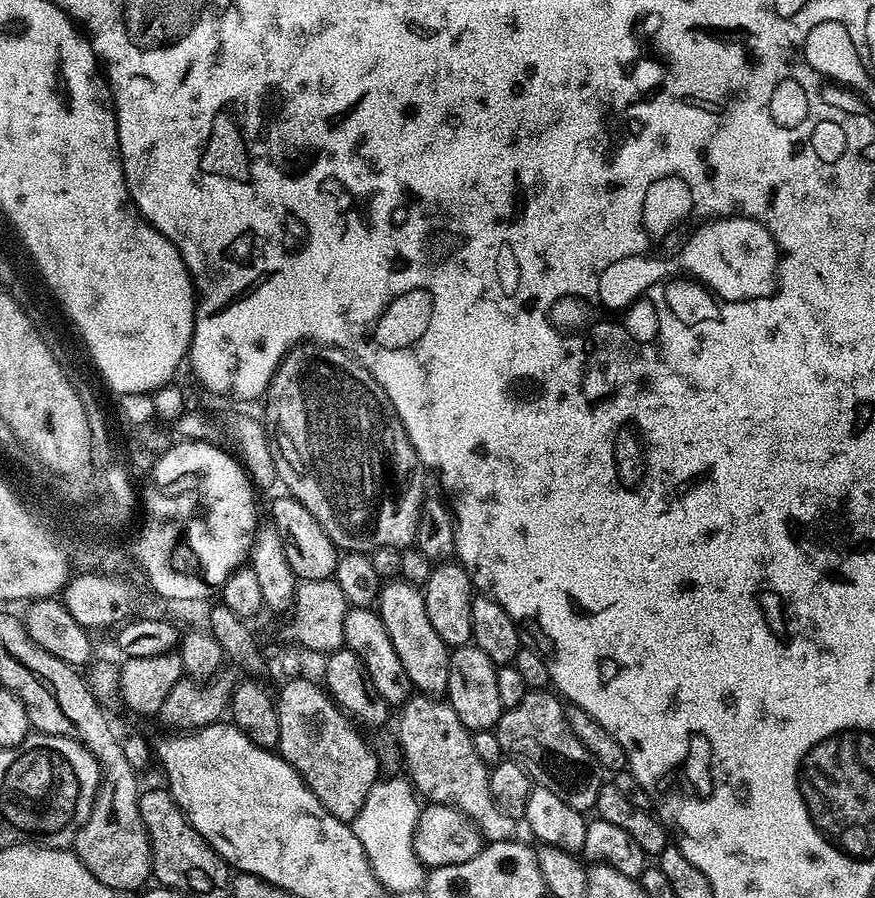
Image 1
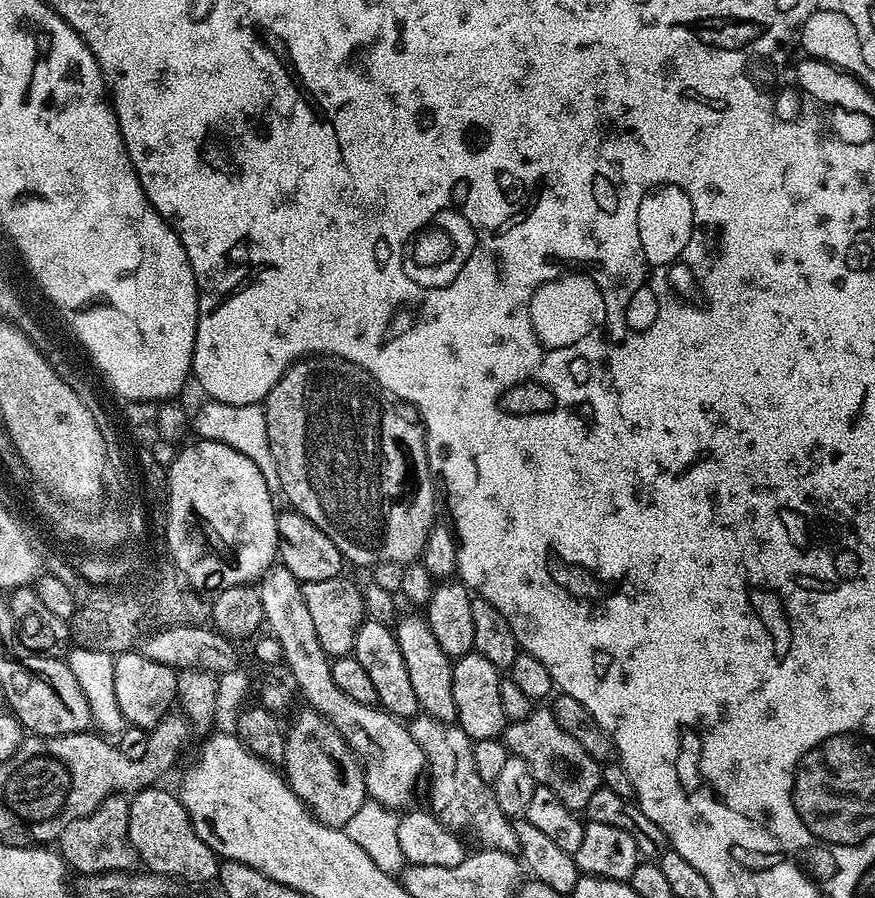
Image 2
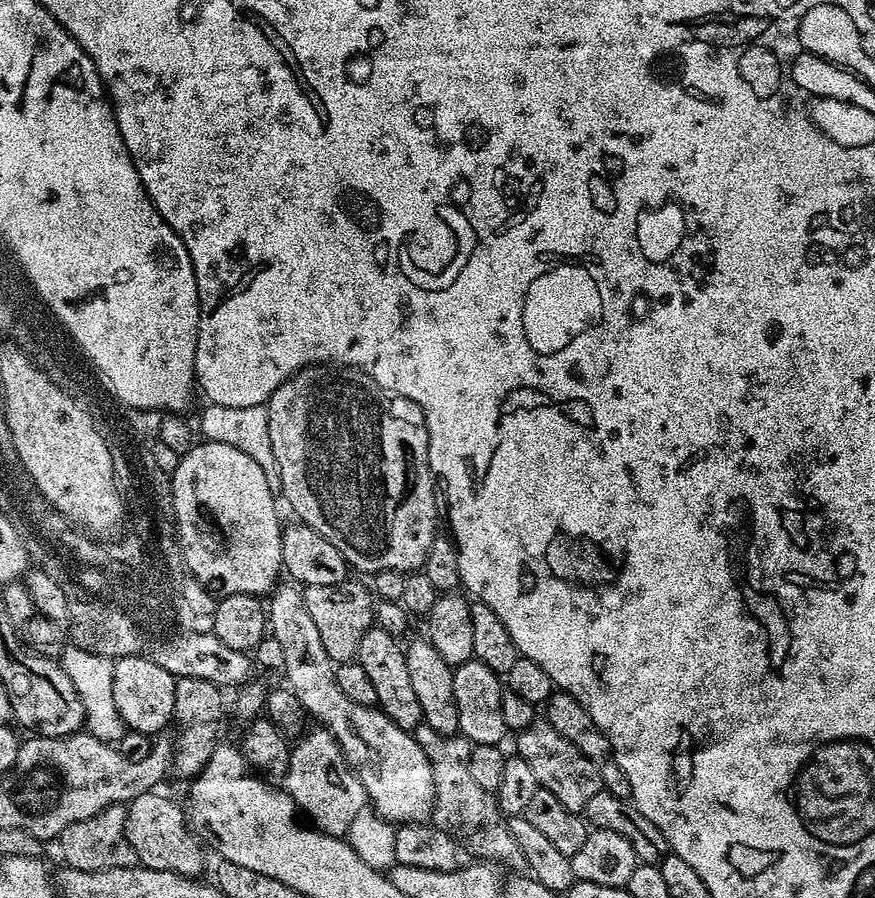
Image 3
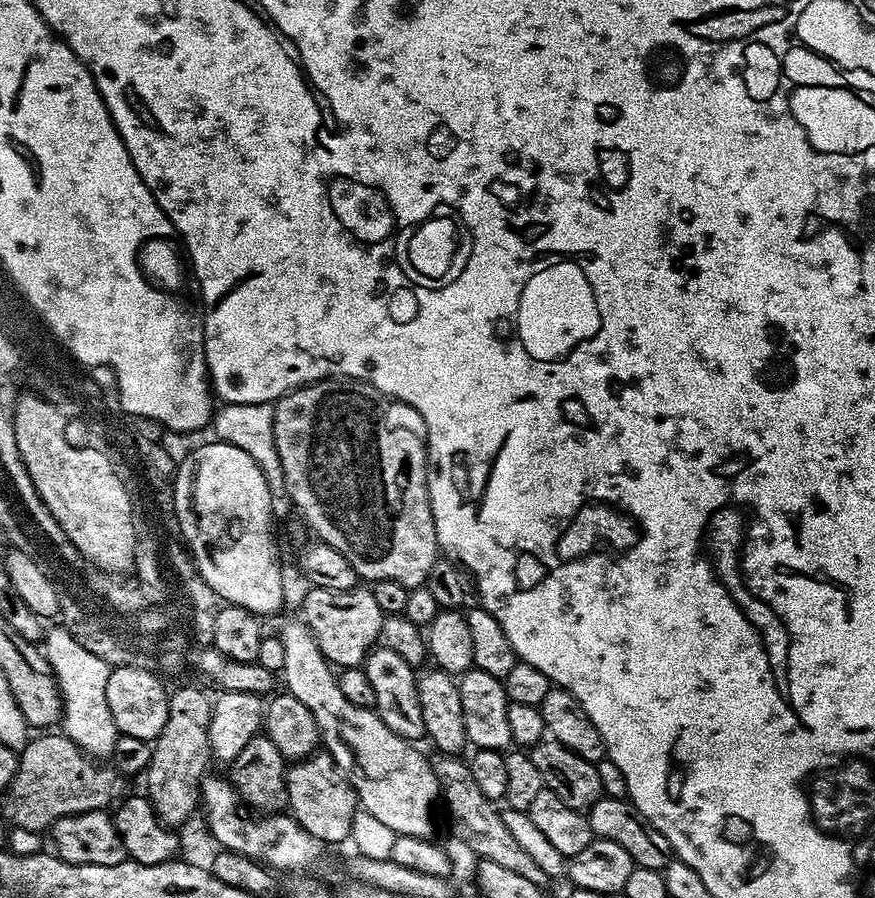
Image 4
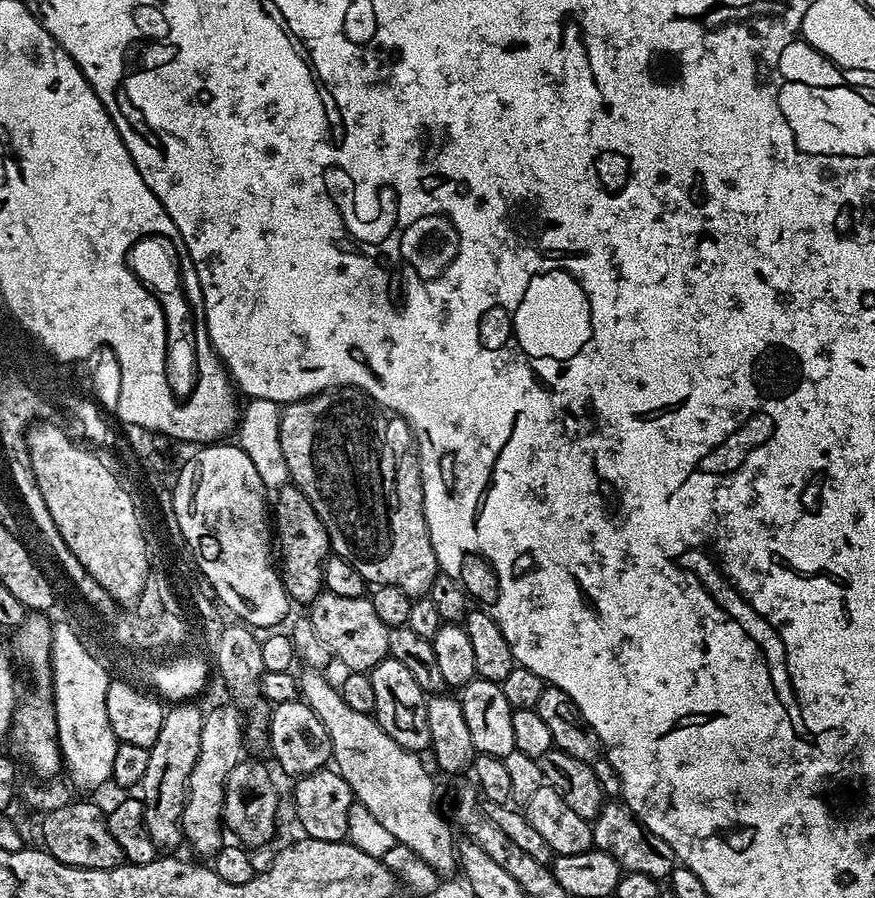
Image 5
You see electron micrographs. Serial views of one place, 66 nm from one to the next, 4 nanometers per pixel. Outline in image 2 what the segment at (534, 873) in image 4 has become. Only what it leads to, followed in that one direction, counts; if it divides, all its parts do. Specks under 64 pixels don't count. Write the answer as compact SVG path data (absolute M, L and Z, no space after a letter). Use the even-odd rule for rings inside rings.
M417 714L411 717L408 732L422 746L426 765L426 784L432 791L431 811L452 832L462 834L465 841L476 843L480 850L519 853L518 834L513 817L502 814L498 798L494 798L491 787L482 782L474 767L473 741L460 729L459 724L439 720L434 716Z

